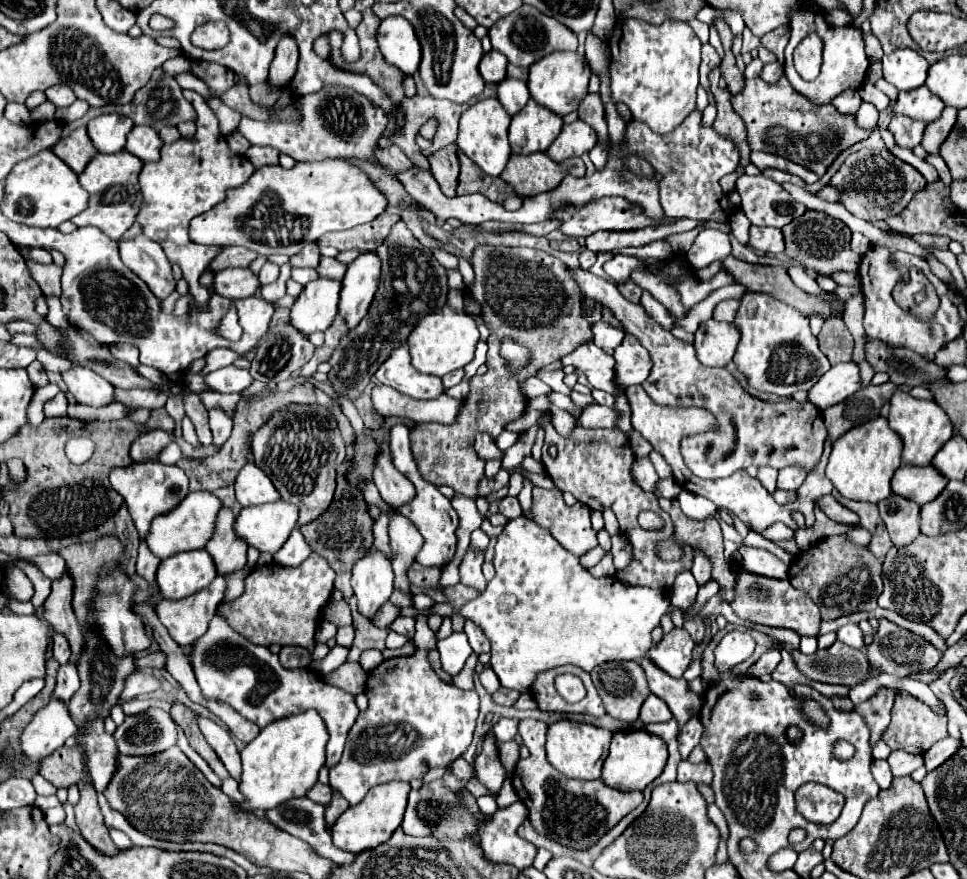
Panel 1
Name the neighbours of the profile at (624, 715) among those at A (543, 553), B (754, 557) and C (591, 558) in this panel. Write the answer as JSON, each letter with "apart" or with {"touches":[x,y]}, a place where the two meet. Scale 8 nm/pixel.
{"A":{"touches":[613,661]},"B":"apart","C":"apart"}

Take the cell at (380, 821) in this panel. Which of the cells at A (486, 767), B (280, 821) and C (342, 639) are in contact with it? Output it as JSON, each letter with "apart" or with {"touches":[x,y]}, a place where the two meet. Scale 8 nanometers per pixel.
{"A":"apart","B":{"touches":[339,847]},"C":"apart"}

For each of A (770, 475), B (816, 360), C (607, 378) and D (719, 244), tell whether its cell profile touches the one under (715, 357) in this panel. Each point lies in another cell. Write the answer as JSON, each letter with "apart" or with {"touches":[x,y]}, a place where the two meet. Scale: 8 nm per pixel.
{"A":"apart","B":{"touches":[738,340]},"C":"apart","D":"apart"}

